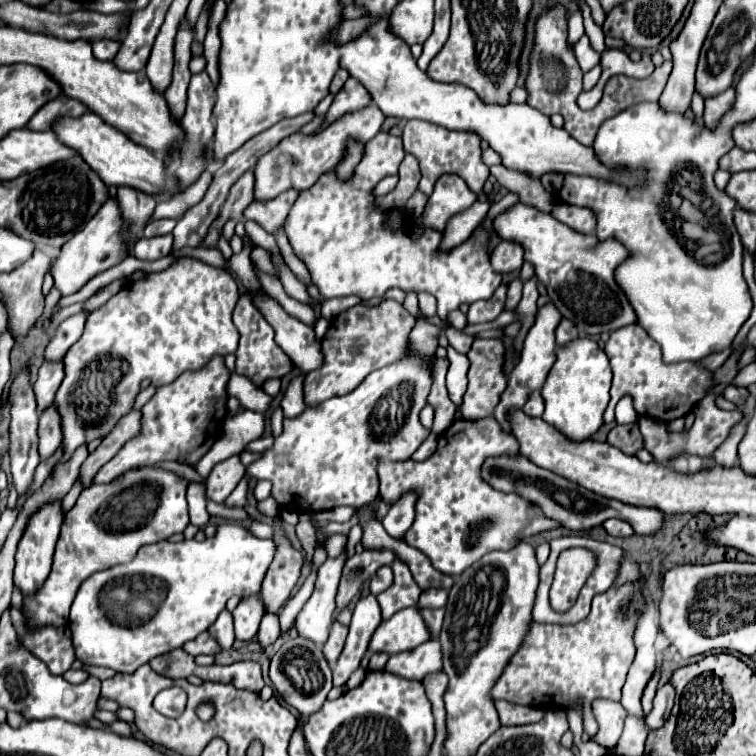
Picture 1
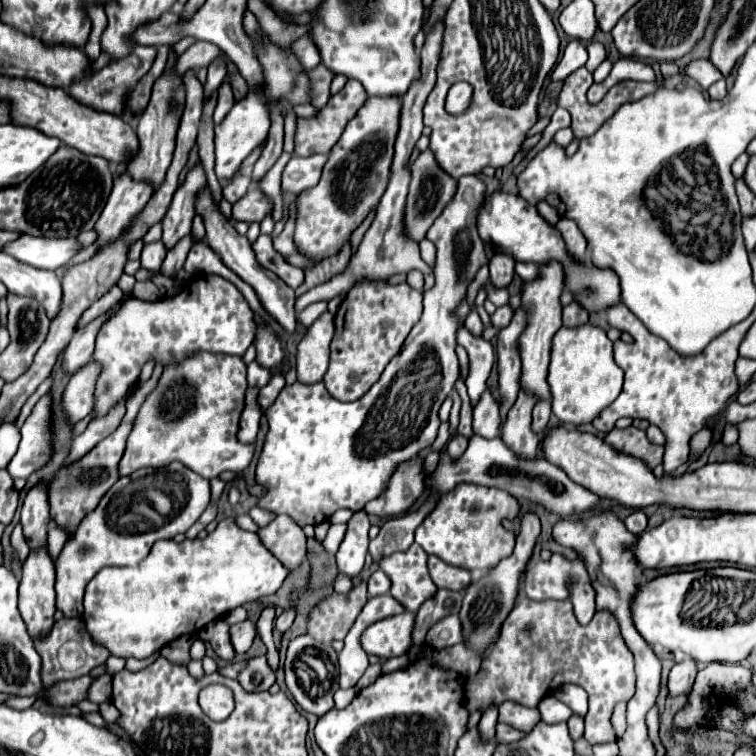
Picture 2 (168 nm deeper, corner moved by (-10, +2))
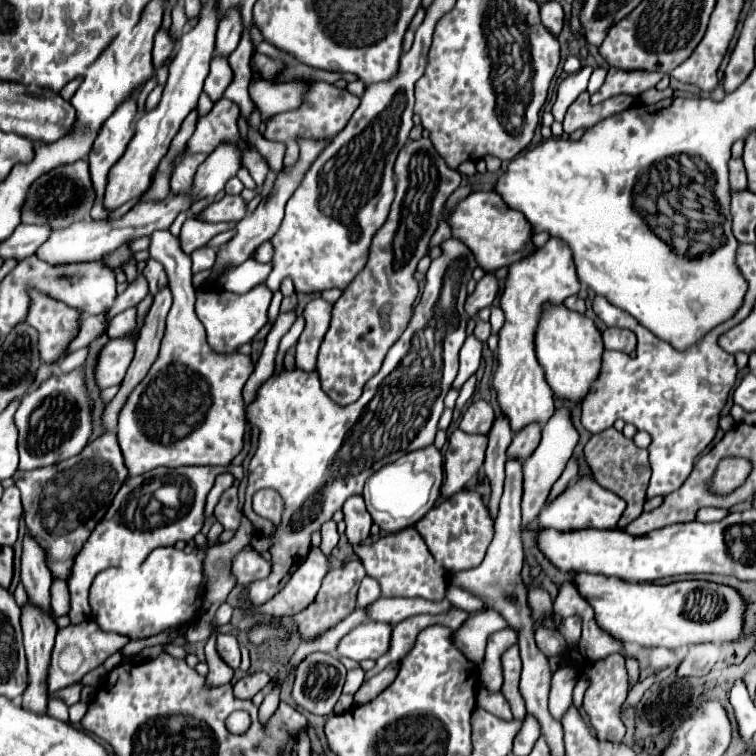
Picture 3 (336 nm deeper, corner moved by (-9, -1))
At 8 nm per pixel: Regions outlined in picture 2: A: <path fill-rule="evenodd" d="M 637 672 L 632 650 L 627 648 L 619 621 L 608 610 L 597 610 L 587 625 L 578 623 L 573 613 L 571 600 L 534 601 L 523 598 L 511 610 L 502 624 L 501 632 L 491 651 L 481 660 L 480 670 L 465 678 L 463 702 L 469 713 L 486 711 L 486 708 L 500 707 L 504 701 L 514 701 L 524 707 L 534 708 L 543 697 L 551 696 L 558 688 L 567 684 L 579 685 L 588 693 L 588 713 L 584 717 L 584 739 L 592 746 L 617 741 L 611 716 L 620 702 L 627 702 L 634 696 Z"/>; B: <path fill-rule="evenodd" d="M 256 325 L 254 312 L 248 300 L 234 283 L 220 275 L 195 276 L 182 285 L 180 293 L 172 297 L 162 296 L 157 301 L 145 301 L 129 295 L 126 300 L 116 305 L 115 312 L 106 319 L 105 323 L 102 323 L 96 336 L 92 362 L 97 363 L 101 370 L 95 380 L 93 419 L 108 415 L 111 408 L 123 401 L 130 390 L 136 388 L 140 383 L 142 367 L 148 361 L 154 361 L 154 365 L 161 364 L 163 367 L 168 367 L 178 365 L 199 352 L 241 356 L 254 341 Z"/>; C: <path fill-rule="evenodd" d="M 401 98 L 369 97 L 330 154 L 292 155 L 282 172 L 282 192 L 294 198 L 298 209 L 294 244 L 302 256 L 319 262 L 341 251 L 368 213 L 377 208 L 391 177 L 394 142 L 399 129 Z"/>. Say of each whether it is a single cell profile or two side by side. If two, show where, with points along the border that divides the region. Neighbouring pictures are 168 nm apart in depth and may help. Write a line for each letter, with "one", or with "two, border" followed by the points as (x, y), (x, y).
A: one
B: one
C: two, border (329, 154), (322, 167), (318, 181), (313, 186), (302, 190), (293, 197)

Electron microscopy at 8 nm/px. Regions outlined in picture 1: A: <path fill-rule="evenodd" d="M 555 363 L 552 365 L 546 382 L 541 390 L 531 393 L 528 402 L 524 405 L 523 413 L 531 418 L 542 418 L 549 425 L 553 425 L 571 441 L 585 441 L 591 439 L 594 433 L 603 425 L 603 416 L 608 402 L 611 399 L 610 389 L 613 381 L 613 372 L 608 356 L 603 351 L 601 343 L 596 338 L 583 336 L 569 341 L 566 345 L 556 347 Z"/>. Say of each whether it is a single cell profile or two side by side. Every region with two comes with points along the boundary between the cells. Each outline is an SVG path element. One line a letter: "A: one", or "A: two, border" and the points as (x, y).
A: two, border (541, 390), (540, 395), (543, 398), (544, 404), (541, 417)

